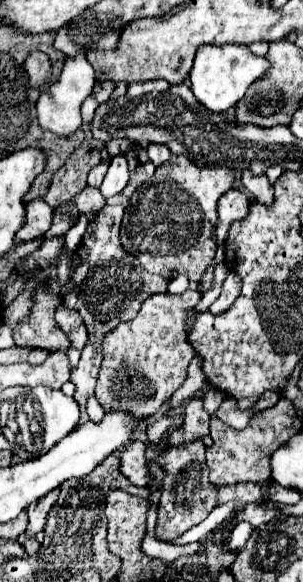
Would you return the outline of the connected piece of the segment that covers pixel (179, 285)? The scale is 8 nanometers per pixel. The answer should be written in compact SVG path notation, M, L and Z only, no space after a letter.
M179 274L177 278L173 278L173 280L169 282L169 292L171 292L171 294L183 294L187 288L189 288L189 280L187 280L185 274Z

